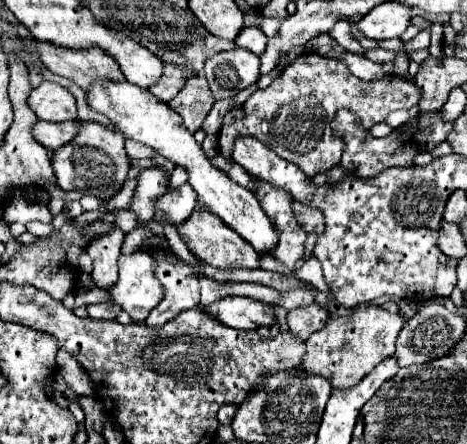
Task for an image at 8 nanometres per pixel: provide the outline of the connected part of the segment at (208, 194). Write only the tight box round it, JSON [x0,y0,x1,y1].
[87,82,277,254]

